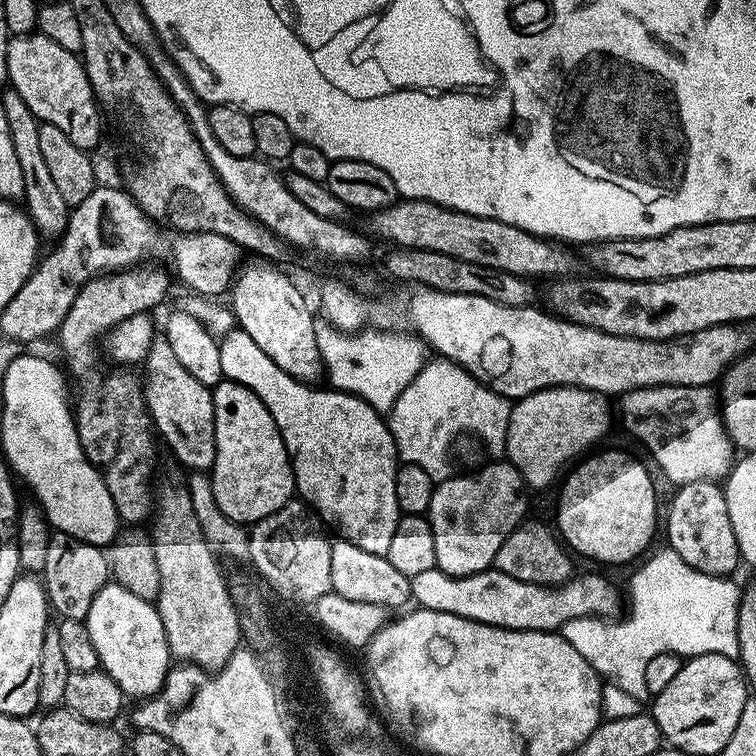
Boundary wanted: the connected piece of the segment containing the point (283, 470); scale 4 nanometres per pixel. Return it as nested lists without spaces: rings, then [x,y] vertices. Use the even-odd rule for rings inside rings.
[[[221,379],[219,383],[220,385],[212,388],[216,453],[210,469],[210,479],[214,490],[214,502],[218,502],[218,510],[222,510],[226,518],[230,518],[236,524],[251,526],[274,514],[282,505],[293,499],[296,479],[292,473],[292,459],[288,457],[282,434],[274,418],[270,418],[270,410],[262,406],[262,398],[258,398],[254,390],[246,390],[246,386],[233,380]]]

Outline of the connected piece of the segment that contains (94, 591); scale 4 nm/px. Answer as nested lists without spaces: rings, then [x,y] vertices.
[[[53,531],[46,546],[46,566],[42,573],[44,589],[53,613],[65,620],[87,621],[90,606],[98,598],[98,590],[109,583],[108,557],[105,549],[82,542],[65,532]]]

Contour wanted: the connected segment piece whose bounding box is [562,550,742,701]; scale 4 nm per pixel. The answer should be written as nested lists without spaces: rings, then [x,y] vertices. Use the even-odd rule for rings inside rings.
[[[653,551],[643,561],[645,564],[633,574],[632,581],[628,584],[628,592],[626,588],[626,614],[612,619],[602,616],[574,618],[566,622],[562,629],[566,642],[570,642],[574,650],[578,650],[578,654],[582,654],[586,662],[590,662],[593,670],[600,675],[601,681],[618,686],[618,690],[626,690],[626,694],[631,694],[641,701],[646,696],[644,691],[646,666],[650,663],[650,658],[658,654],[673,652],[675,656],[681,658],[702,654],[722,654],[736,658],[740,654],[738,610],[741,585],[736,585],[735,579],[727,576],[702,574],[702,570],[694,570],[694,566],[682,562],[682,558],[678,558],[676,552],[663,551],[656,553]]]

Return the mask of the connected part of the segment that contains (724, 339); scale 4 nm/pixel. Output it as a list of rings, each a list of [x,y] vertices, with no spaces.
[[[416,286],[404,300],[404,320],[409,329],[414,330],[415,335],[424,341],[425,345],[437,357],[452,360],[456,364],[461,364],[471,376],[482,381],[487,388],[493,388],[498,394],[508,397],[509,401],[515,402],[530,395],[531,392],[546,390],[550,387],[578,387],[582,390],[600,392],[607,398],[614,396],[623,397],[625,394],[638,390],[639,388],[669,388],[670,386],[682,386],[683,388],[706,388],[715,385],[723,377],[729,364],[739,360],[753,347],[752,336],[747,332],[747,327],[739,324],[719,324],[710,326],[706,330],[692,332],[689,336],[676,336],[673,340],[639,340],[633,336],[619,336],[618,334],[606,334],[602,330],[587,328],[581,324],[575,324],[563,319],[551,311],[539,312],[539,307],[529,306],[527,308],[515,308],[514,306],[502,306],[498,302],[490,302],[490,298],[478,298],[474,294],[446,294],[433,288]]]

